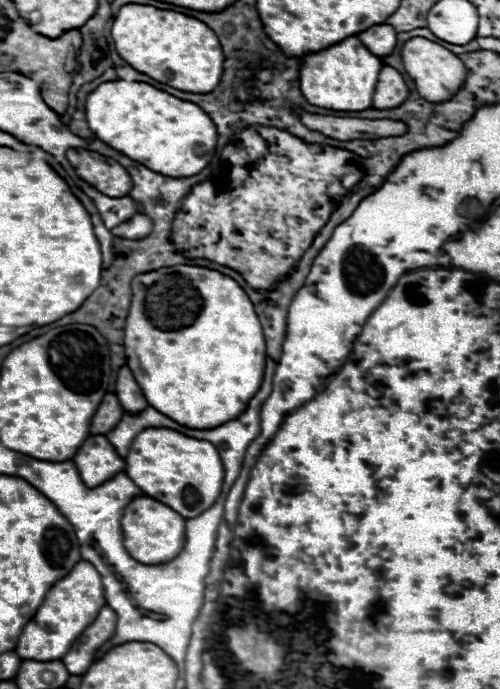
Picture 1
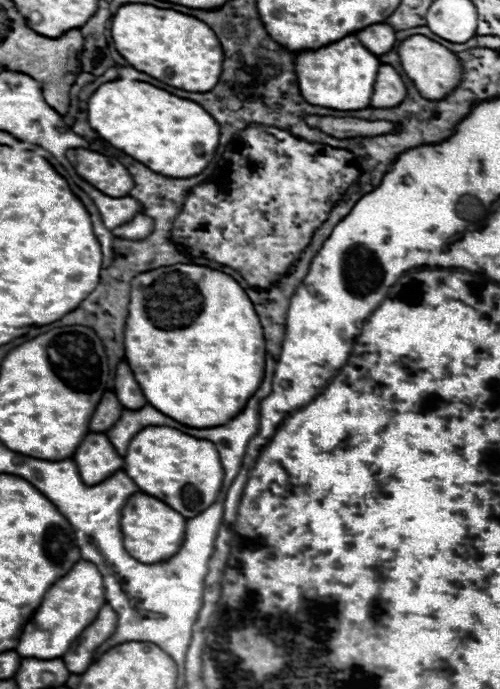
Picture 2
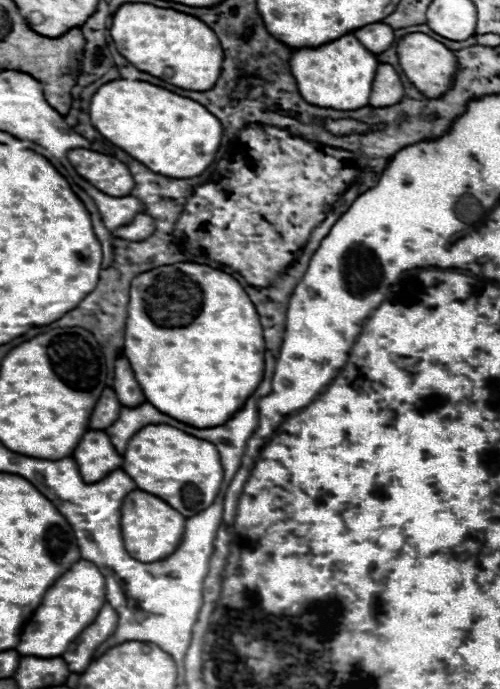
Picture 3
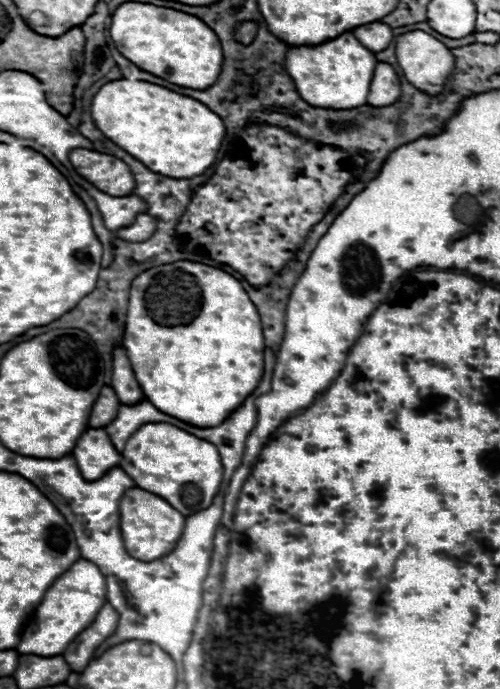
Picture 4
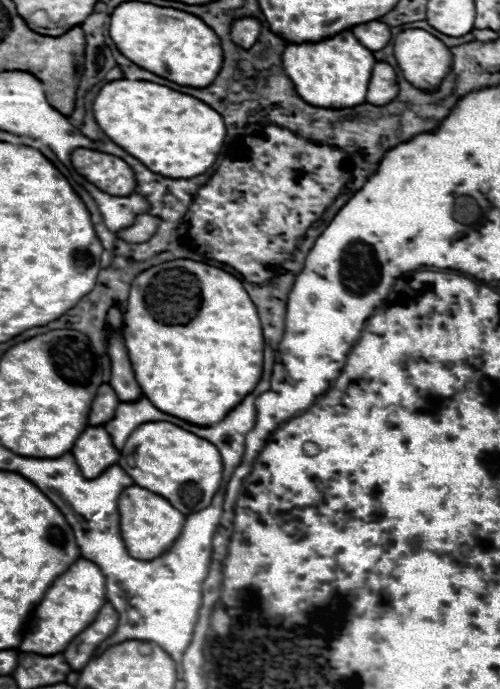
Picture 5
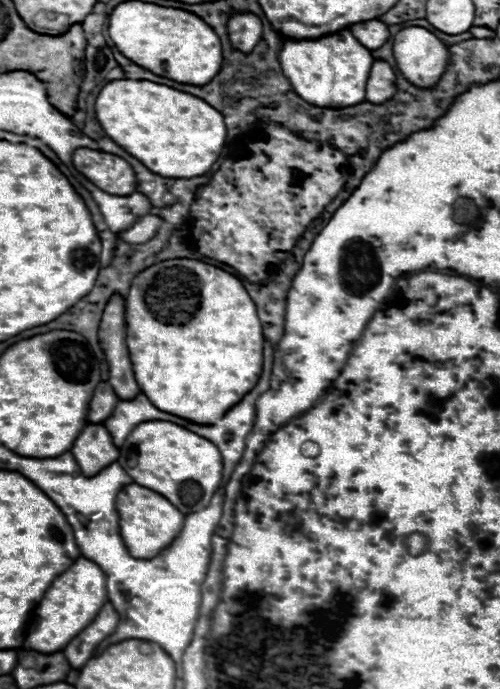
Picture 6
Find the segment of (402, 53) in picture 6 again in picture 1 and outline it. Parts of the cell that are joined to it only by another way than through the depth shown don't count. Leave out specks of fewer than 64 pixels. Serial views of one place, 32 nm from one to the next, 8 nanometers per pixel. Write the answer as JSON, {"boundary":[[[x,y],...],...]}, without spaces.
{"boundary":[[[422,36],[410,38],[408,42],[402,44],[400,56],[402,56],[406,74],[414,80],[416,90],[420,90],[420,96],[428,98],[428,102],[430,100],[444,102],[444,98],[450,98],[452,94],[456,94],[456,90],[460,88],[460,82],[464,82],[466,70],[464,70],[464,64],[460,62],[460,58],[432,40],[426,40]]]}

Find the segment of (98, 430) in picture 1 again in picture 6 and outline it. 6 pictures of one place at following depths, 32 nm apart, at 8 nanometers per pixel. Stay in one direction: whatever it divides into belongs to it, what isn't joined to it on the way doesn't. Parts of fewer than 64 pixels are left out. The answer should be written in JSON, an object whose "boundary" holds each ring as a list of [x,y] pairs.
{"boundary":[[[100,382],[94,390],[94,396],[92,396],[92,402],[88,408],[88,422],[92,422],[92,424],[104,422],[112,414],[116,402],[118,402],[118,398],[116,398],[112,386],[108,382]]]}

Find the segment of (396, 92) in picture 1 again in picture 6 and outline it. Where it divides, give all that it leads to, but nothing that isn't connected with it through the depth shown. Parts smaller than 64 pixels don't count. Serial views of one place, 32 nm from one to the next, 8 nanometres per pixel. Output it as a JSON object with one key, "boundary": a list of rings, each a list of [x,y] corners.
{"boundary":[[[374,60],[368,82],[366,82],[366,100],[384,102],[384,98],[392,98],[396,94],[396,74],[392,66],[384,60]]]}

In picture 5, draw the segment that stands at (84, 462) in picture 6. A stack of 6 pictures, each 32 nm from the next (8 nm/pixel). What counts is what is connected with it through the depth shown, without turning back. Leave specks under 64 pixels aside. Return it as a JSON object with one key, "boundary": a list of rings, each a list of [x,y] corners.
{"boundary":[[[88,426],[76,440],[72,454],[86,478],[100,476],[108,466],[120,460],[120,454],[104,426]]]}

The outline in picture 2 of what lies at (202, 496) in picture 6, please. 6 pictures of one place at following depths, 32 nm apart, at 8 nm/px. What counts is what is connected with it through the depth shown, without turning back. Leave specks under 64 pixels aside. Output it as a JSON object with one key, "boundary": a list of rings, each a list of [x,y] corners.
{"boundary":[[[148,426],[140,430],[128,444],[124,472],[142,492],[160,498],[184,518],[198,516],[206,510],[216,500],[224,478],[220,456],[212,442],[198,440],[170,426]]]}

